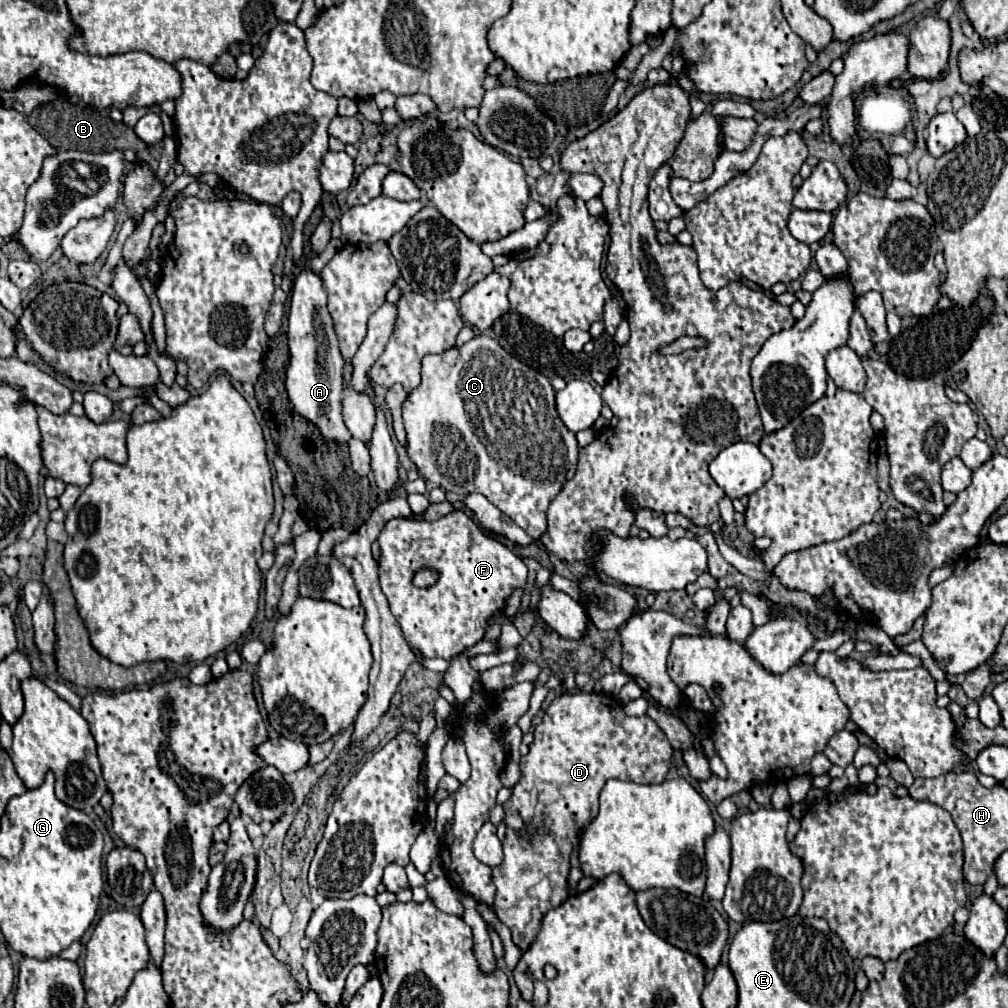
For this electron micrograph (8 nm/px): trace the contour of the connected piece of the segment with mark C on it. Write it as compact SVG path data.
M478 334L476 338L472 338L470 342L462 344L460 348L454 346L454 348L448 348L446 352L424 356L422 358L422 368L420 368L420 378L422 378L420 386L414 388L406 396L406 400L402 402L402 420L404 420L404 428L406 428L406 442L408 442L406 452L408 452L408 458L416 464L418 472L426 480L430 480L432 484L436 484L436 486L440 486L444 490L462 494L462 496L468 496L472 492L484 494L496 508L500 508L506 516L510 516L514 520L514 524L518 524L534 540L539 540L547 530L547 506L552 502L552 498L558 494L558 490L562 488L562 484L568 478L574 476L574 472L576 472L576 460L578 460L578 442L576 442L574 434L558 418L558 412L556 412L556 406L554 406L554 394L556 392L550 386L550 380L544 374L528 368L526 364L522 364L520 360L516 360L514 356L510 356L488 334Z

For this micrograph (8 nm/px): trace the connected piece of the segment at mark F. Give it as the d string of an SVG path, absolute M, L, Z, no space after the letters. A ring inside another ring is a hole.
M454 510L440 520L406 520L406 532L382 532L378 536L382 556L380 556L380 584L382 592L390 602L390 610L396 616L404 640L420 652L422 658L444 658L450 660L464 652L468 646L474 646L484 638L486 622L496 612L504 610L506 600L516 588L522 588L526 582L526 566L508 546L504 546L496 536L484 532L470 516L462 510ZM420 568L432 568L438 574L438 580L428 588L412 586L412 578Z

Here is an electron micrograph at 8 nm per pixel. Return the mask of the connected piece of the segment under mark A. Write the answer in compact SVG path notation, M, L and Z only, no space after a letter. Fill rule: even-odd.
M304 270L294 280L292 304L288 314L288 348L290 362L286 370L286 392L294 410L312 422L324 440L328 442L348 442L350 432L342 420L342 388L344 388L344 366L338 338L334 332L334 322L326 308L326 292L322 288L320 276Z

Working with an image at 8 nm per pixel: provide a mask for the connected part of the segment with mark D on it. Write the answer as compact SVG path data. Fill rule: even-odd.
M590 692L590 694L574 694L574 696L568 696L568 694L562 694L560 698L556 698L548 710L544 712L542 716L542 722L534 728L534 742L530 744L530 752L526 756L522 756L520 760L520 772L522 772L522 778L520 782L512 788L512 796L508 802L504 802L504 824L506 824L506 838L504 838L504 860L500 866L494 868L494 886L496 886L496 900L494 900L494 912L498 916L498 920L502 924L506 924L512 932L512 940L518 948L528 948L534 940L534 936L540 932L540 924L542 924L542 916L546 912L550 912L552 908L556 908L558 904L562 904L562 900L568 898L568 890L566 890L566 884L568 884L568 870L570 870L570 854L572 850L578 846L578 834L580 830L598 814L598 794L604 786L606 780L610 778L618 778L618 780L632 780L632 782L638 782L638 784L660 784L668 770L671 768L672 758L672 746L670 742L666 740L664 732L656 726L656 722L650 718L650 716L626 716L624 708L622 708L622 702L614 696L606 696L606 694L596 694L596 692Z

